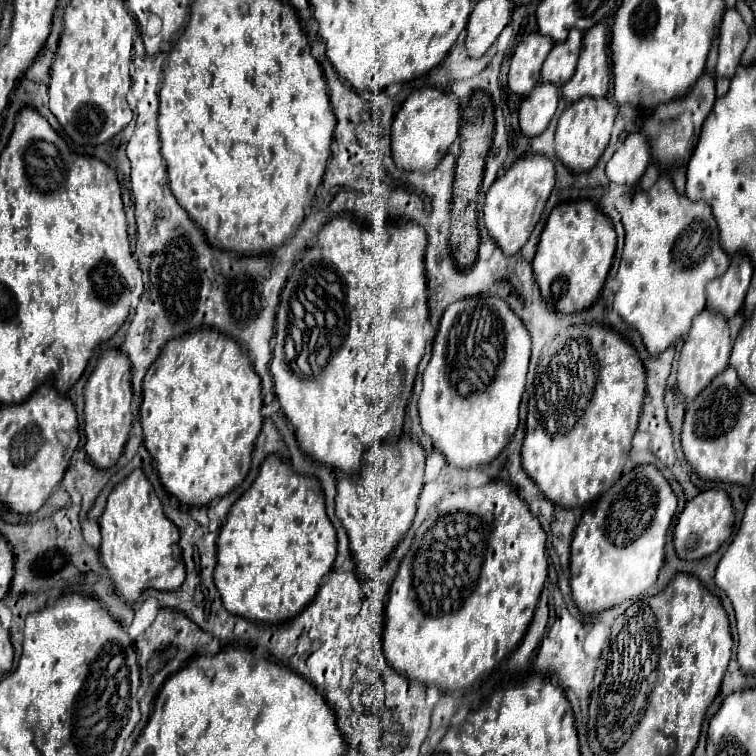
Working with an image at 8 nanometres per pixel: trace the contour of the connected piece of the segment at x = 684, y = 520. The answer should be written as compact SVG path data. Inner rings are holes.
M722 490L700 492L696 498L692 498L686 504L686 508L676 520L674 534L672 534L676 554L682 560L700 560L714 554L730 538L732 524L734 524L734 510L728 494Z

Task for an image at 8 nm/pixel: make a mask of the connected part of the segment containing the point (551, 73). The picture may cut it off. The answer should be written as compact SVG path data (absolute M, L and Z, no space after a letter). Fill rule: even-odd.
M570 30L568 40L562 44L556 44L552 48L552 54L548 54L542 70L542 80L552 82L556 86L564 86L576 72L576 62L582 48L582 32Z

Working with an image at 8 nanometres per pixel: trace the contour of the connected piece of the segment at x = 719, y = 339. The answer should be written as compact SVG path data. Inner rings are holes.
M704 310L694 318L694 324L684 340L678 360L678 390L682 392L686 402L696 398L696 394L700 394L700 390L704 390L704 386L708 386L708 382L716 378L716 374L728 368L730 348L732 348L730 326L724 320L724 316L720 318L720 314L714 314L712 310Z

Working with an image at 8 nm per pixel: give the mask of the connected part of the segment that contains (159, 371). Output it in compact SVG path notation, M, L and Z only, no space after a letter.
M214 328L174 338L144 376L144 400L140 406L144 446L166 490L184 506L208 506L236 488L250 472L254 440L262 428L260 378L250 360L236 350L236 344L230 340L228 344L218 344L220 338L224 334Z

